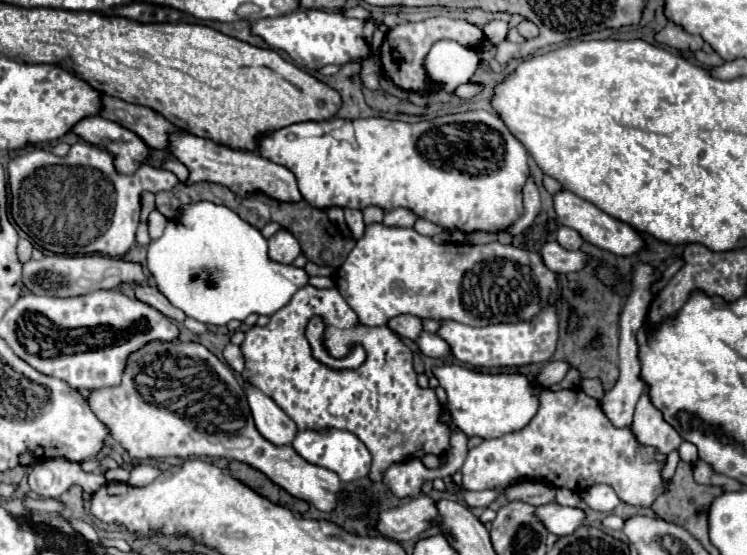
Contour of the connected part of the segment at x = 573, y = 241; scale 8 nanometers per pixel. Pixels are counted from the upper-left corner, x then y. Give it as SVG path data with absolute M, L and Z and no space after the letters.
M560 226L558 230L558 244L562 248L568 248L568 250L578 250L582 246L582 236L574 230L574 228L568 228L568 226Z

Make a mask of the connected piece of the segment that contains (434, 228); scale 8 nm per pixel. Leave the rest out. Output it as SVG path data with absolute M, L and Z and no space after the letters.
M418 217L417 221L415 222L414 229L418 233L428 237L433 237L436 234L446 231L444 228L420 217Z

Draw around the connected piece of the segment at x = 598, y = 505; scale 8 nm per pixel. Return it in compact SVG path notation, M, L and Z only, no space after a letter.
M596 484L588 490L582 492L582 500L592 508L592 510L598 510L598 512L612 512L618 504L620 504L620 498L616 496L616 492L612 488L608 488L606 484Z

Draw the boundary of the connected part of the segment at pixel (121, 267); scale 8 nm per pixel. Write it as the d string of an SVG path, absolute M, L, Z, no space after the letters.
M102 254L88 256L44 256L42 260L28 260L24 266L24 286L42 296L80 296L96 290L114 290L118 284L144 282L140 264L124 262L120 258L110 258Z

